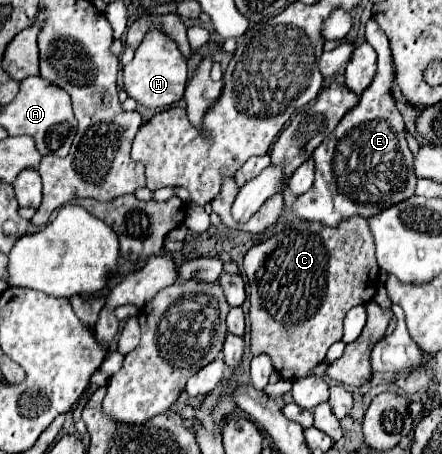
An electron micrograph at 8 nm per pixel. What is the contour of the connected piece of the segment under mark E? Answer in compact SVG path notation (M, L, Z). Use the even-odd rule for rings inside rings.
M374 19L366 23L366 41L378 53L378 73L366 93L362 93L358 107L354 107L352 113L346 113L338 127L314 151L314 185L292 203L292 213L298 219L338 225L346 217L370 217L414 195L416 177L412 169L412 153L404 137L404 121L398 117L394 97L390 93L394 81L390 45Z

